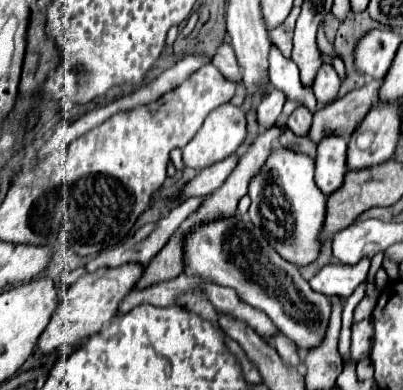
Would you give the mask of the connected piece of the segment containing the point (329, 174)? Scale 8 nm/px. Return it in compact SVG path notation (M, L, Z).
M325 136L317 144L317 158L315 158L315 182L323 190L323 194L331 194L343 182L347 172L345 168L345 150L347 140L341 136Z

